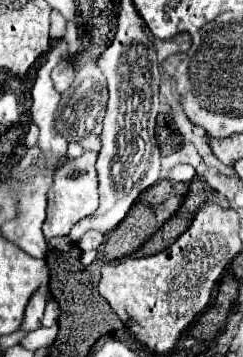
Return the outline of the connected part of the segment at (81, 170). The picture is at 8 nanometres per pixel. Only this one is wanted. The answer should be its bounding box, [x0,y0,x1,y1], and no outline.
[43,152,99,242]

